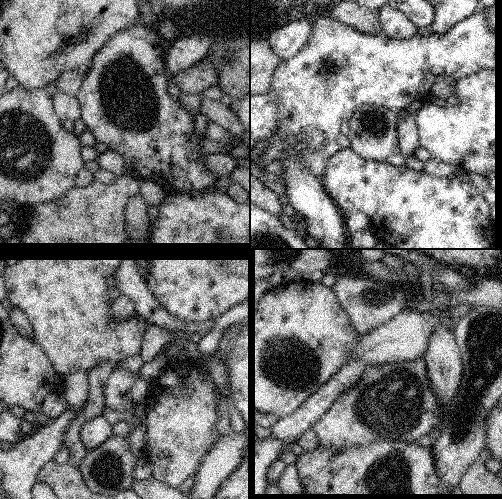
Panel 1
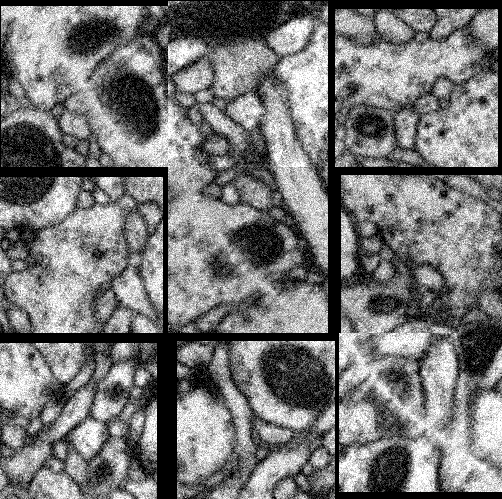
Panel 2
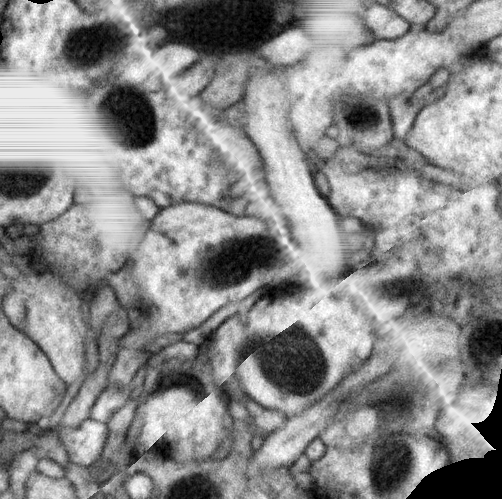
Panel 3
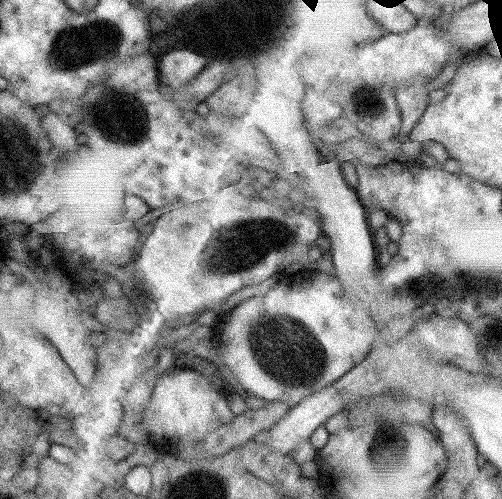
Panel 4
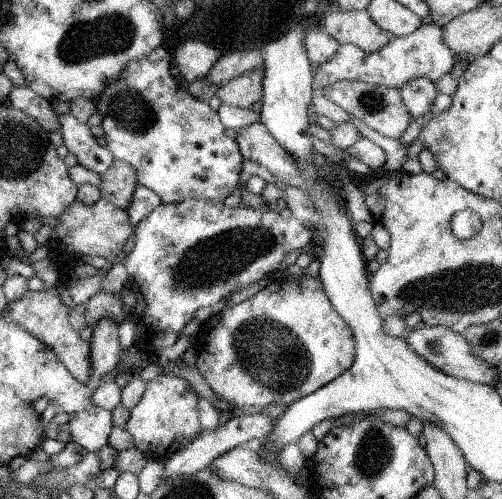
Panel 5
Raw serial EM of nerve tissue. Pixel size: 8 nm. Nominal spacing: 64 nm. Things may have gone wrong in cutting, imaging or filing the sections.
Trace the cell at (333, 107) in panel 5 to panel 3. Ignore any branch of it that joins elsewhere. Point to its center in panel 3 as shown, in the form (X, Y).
(384, 70)

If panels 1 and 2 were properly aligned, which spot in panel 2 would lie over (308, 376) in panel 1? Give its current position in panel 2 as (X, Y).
(318, 393)

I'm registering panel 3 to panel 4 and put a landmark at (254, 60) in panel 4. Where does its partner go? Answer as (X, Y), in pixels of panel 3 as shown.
(245, 57)

